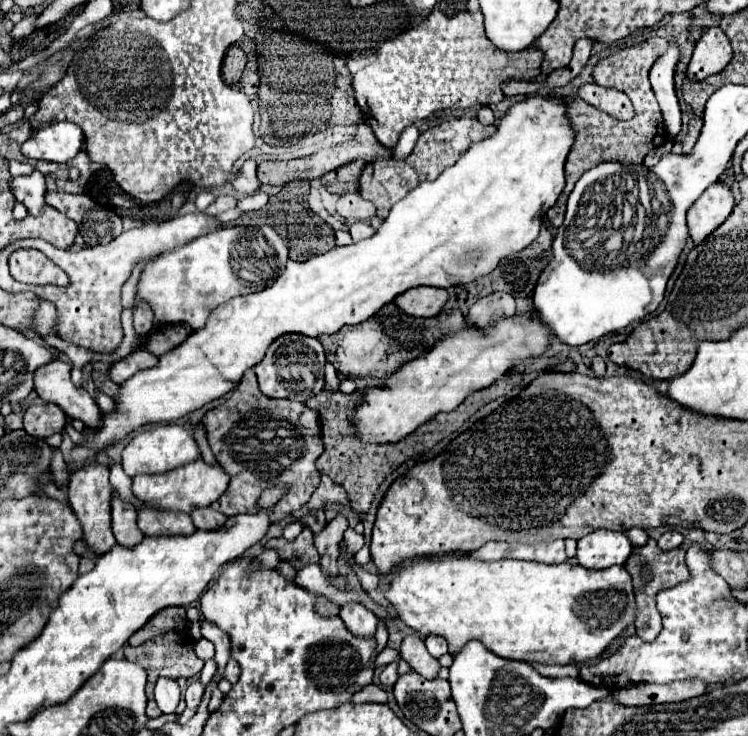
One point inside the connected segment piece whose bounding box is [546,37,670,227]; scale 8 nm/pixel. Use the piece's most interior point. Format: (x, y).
(599, 138)

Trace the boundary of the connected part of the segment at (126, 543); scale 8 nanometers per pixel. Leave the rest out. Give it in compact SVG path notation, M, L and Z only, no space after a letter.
M116 493L112 497L112 531L122 547L136 547L144 539L144 533L136 525L136 509L120 501Z

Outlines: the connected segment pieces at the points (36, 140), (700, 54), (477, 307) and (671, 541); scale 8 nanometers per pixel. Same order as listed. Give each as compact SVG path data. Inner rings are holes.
M52 123L32 133L22 145L28 159L44 159L54 163L68 163L82 149L84 133L74 123Z
M710 27L696 43L694 55L688 63L688 79L704 81L706 77L720 73L732 59L732 45L720 27Z
M492 293L488 297L478 299L470 311L468 311L468 323L472 323L474 327L490 327L496 325L496 321L500 319L508 319L518 315L518 307L516 307L516 299L508 293Z
M666 531L660 539L658 539L658 545L660 545L660 549L676 549L676 547L680 547L682 545L682 541L684 541L684 535L680 533L680 531Z

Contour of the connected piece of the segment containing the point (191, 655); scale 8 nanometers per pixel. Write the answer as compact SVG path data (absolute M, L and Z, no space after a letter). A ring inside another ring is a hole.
M170 631L170 633L164 633L164 635L152 637L138 647L126 647L124 655L126 655L128 661L138 663L140 667L144 667L146 673L148 673L148 683L146 683L146 695L148 695L146 715L148 717L160 717L162 715L156 707L156 701L152 701L152 689L154 689L158 677L172 677L172 679L194 677L202 671L202 665L204 665L204 661L194 653L194 645L186 645L186 635L178 633L178 631Z

